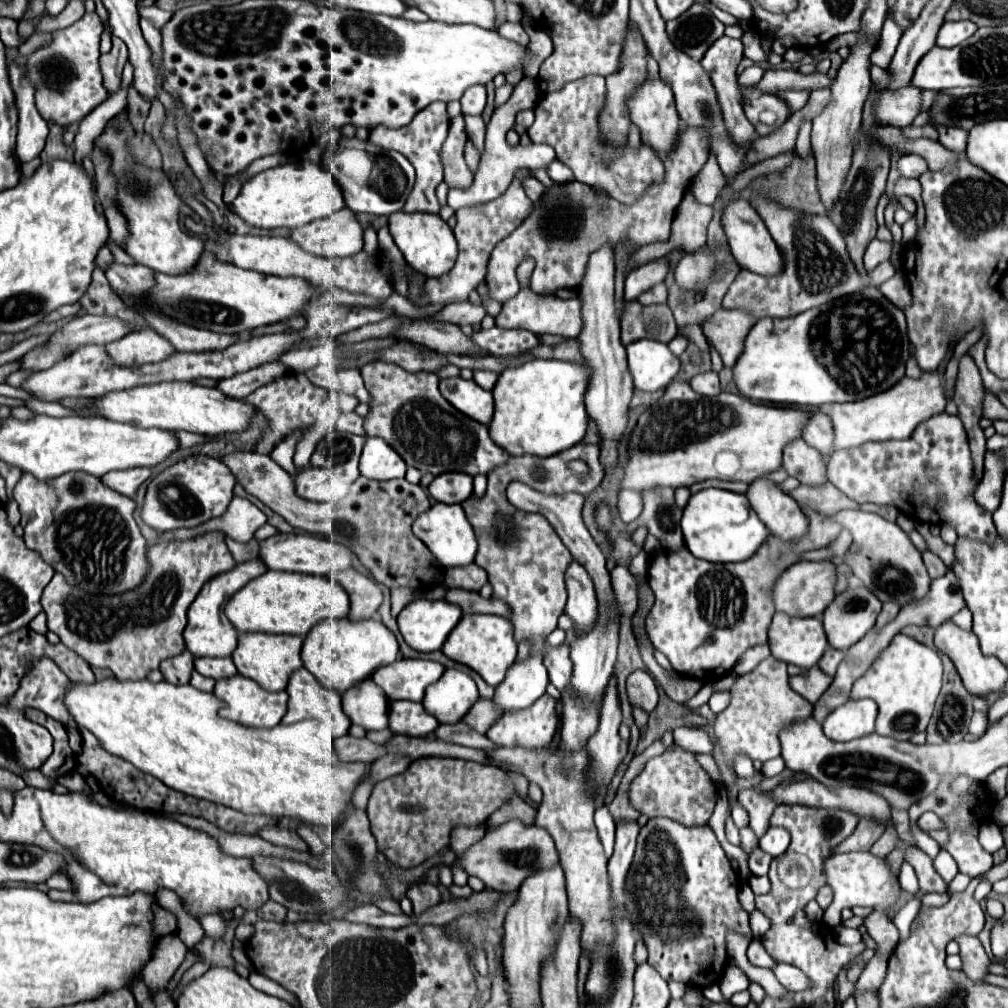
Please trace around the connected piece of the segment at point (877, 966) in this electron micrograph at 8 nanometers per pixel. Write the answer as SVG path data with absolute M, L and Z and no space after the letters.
M850 852L850 854L838 854L838 856L830 856L824 862L824 876L826 876L826 884L832 888L834 892L834 900L830 904L828 910L824 910L824 918L822 922L830 928L840 924L840 912L844 908L854 908L854 906L866 906L872 908L872 914L866 916L866 930L868 934L876 940L878 944L878 954L868 962L868 966L864 968L864 972L860 974L856 988L852 992L854 998L862 996L864 992L874 992L882 986L882 980L886 978L886 968L888 968L888 956L892 954L894 946L898 944L898 930L892 924L890 916L888 916L888 908L896 902L900 886L892 880L890 870L886 868L882 858L872 856L870 852Z

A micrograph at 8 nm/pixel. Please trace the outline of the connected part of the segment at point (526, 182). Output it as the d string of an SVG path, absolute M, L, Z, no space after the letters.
M526 176L524 180L522 180L522 186L524 186L524 190L528 192L528 198L534 202L534 200L538 200L542 194L544 194L544 184L540 184L534 176Z

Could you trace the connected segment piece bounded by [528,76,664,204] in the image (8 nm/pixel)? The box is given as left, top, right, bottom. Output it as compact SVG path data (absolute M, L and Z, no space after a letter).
M584 76L570 84L564 84L564 88L560 88L558 92L544 92L540 96L538 104L534 106L536 120L534 120L532 128L528 130L528 136L532 142L550 144L556 150L556 158L574 172L576 180L596 186L596 188L602 188L612 198L622 200L624 204L632 204L652 182L662 180L664 166L662 166L662 160L658 158L658 154L654 152L654 148L650 148L650 144L646 144L646 142L642 142L638 148L632 148L630 144L624 144L620 148L608 144L608 140L600 132L600 122L598 122L604 102L606 102L606 78L604 76Z

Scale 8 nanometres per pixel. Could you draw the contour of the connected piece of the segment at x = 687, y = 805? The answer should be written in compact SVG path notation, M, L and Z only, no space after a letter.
M674 746L670 752L664 752L652 758L646 768L632 780L628 790L630 806L636 808L640 814L654 818L654 816L668 816L684 826L698 826L706 824L712 816L716 804L716 788L704 768L696 762L692 752L686 752Z

